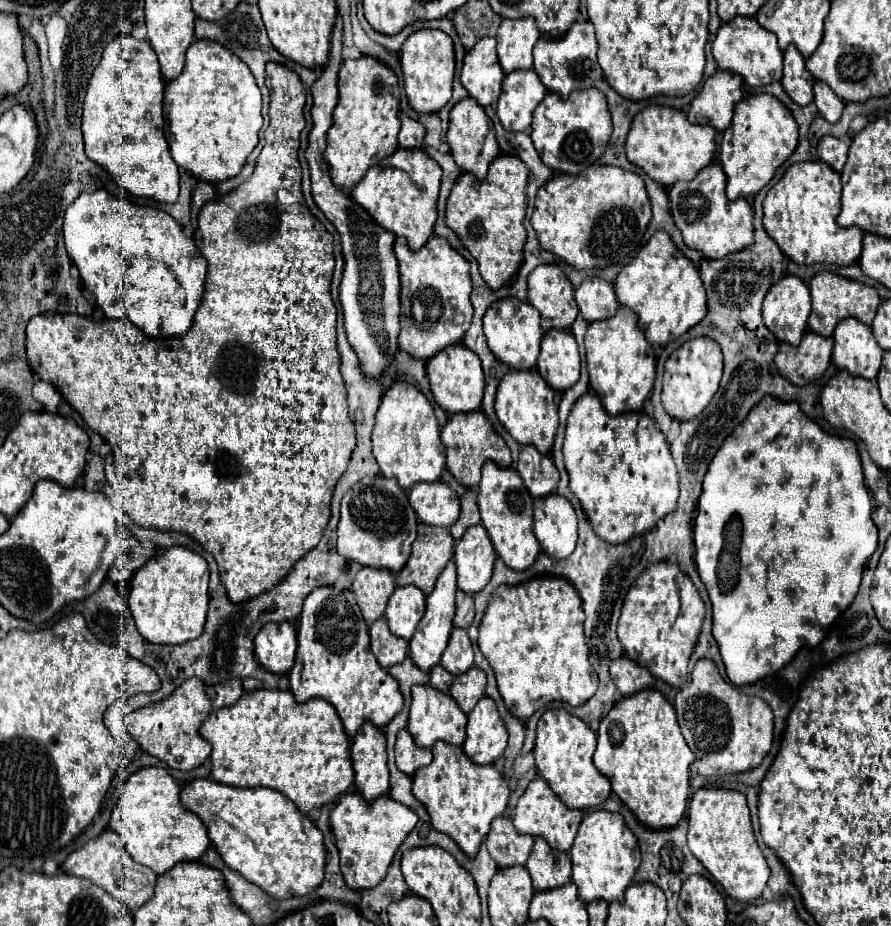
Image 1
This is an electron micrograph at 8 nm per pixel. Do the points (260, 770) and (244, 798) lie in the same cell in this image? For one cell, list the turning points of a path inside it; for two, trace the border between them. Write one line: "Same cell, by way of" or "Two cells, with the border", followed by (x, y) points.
Two cells, with the border (210, 777), (218, 783), (234, 787), (269, 787), (274, 789), (274, 791), (279, 791), (284, 797), (293, 801), (302, 813), (307, 814)

